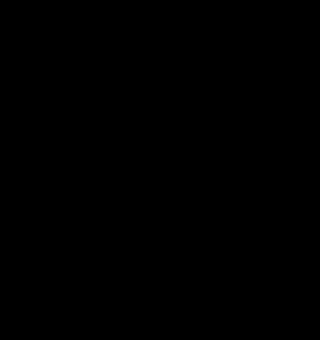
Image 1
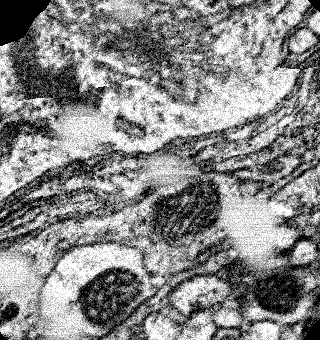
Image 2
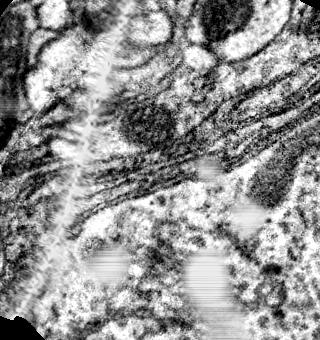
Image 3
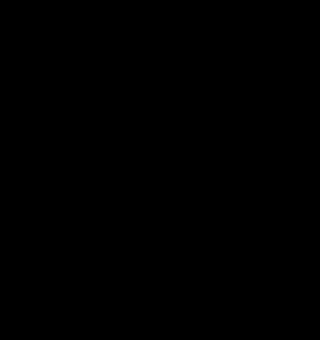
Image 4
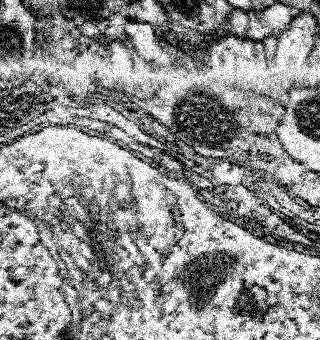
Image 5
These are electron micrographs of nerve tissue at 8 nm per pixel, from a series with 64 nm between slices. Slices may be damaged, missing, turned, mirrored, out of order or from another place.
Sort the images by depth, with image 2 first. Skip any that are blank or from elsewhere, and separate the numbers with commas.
2, 5, 3

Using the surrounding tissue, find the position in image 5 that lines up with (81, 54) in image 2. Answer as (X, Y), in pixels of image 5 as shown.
(144, 289)

